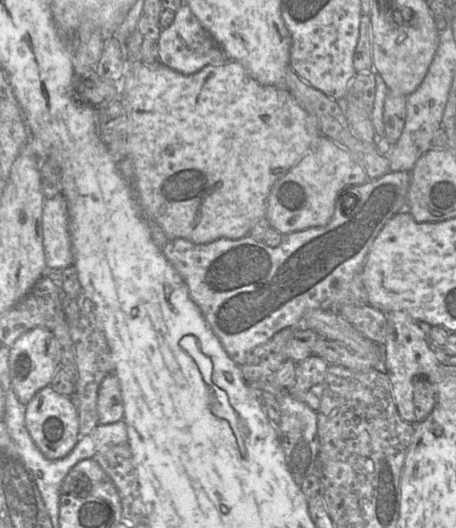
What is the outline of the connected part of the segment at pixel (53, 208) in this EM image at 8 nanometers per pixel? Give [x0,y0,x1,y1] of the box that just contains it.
[42,195,73,270]

